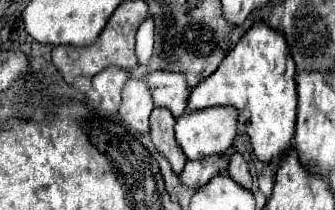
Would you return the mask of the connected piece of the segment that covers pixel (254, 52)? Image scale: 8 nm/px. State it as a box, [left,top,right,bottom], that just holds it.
[186,22,296,164]

